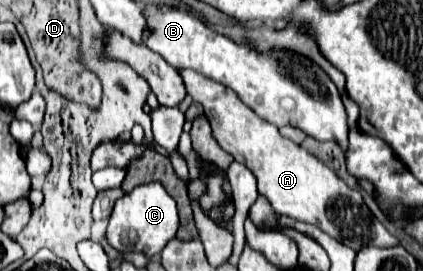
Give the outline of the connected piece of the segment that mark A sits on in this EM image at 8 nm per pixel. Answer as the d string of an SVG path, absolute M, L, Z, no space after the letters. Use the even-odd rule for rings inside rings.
M179 69L179 75L183 77L187 93L193 97L193 101L203 105L215 141L221 145L221 149L231 153L235 161L247 165L257 179L259 195L271 203L275 213L317 225L321 231L355 251L359 251L363 245L375 243L377 247L399 245L399 241L377 219L373 223L371 211L363 203L363 197L357 189L349 189L337 177L337 173L333 173L315 155L309 155L309 151L305 151L301 145L283 137L273 123L257 117L255 113L251 117L251 109L235 91L193 69Z

